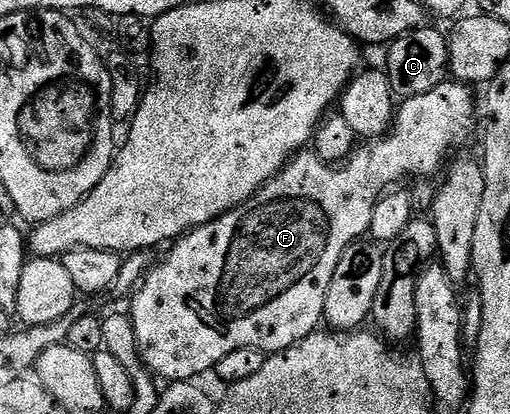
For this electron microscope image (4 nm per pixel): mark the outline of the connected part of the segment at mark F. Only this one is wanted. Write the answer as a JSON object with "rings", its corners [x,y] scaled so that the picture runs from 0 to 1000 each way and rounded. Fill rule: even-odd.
{"rings":[[[875,193],[861,203],[861,213],[845,213],[845,222],[829,222],[829,232],[796,237],[776,258],[775,283],[761,324],[751,333],[725,341],[722,348],[702,350],[700,360],[676,384],[673,399],[631,391],[614,367],[590,367],[567,384],[549,420],[539,428],[516,457],[494,469],[475,498],[463,498],[459,507],[447,507],[437,522],[429,522],[404,546],[386,546],[367,565],[357,565],[329,597],[324,626],[316,635],[294,640],[280,679],[271,688],[261,720],[261,749],[257,766],[263,783],[265,816],[271,821],[271,845],[284,884],[310,915],[325,925],[367,923],[386,918],[392,903],[416,896],[461,841],[500,841],[520,848],[522,857],[545,855],[551,845],[571,841],[586,831],[602,812],[624,804],[637,766],[637,727],[641,725],[641,696],[649,696],[649,667],[657,667],[657,647],[665,638],[665,618],[680,609],[688,587],[714,577],[727,551],[727,522],[735,512],[735,493],[765,454],[776,452],[784,430],[847,432],[849,420],[863,423],[869,403],[882,389],[880,370],[896,362],[927,324],[927,292],[937,292],[939,256],[927,249],[927,227],[918,205],[894,193]]]}

